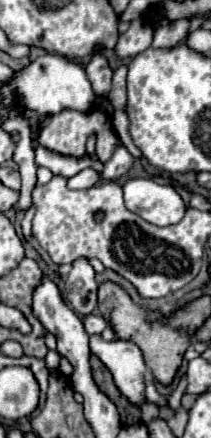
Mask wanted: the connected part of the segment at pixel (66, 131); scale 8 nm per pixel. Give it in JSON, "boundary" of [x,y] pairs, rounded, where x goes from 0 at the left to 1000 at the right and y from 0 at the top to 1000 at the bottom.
{"boundary":[[[436,247],[427,260],[389,260],[370,251],[294,251],[275,256],[237,283],[199,297],[190,306],[190,329],[227,342],[256,342],[256,347],[284,347],[284,352],[313,352],[313,356],[408,356],[408,320],[427,306],[455,306],[464,311],[464,324],[455,324],[455,356],[474,370],[502,370],[521,361],[521,352],[540,347],[540,324],[550,324],[550,306],[531,297],[531,279],[512,269],[512,260],[483,260],[474,251]]]}

